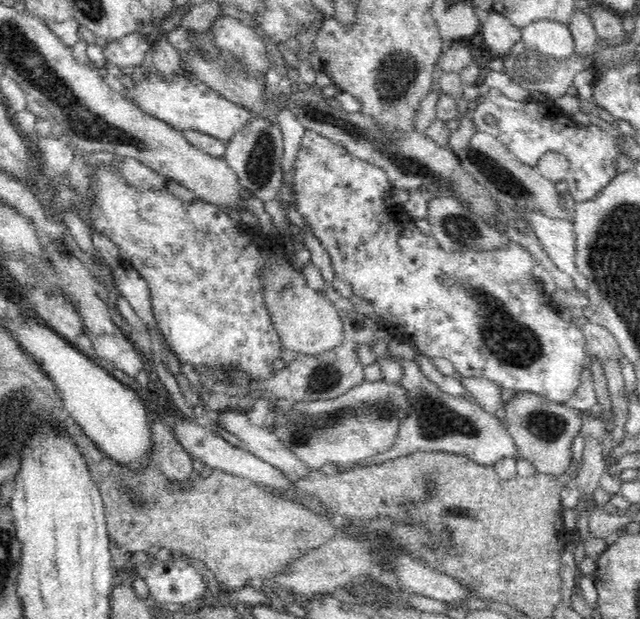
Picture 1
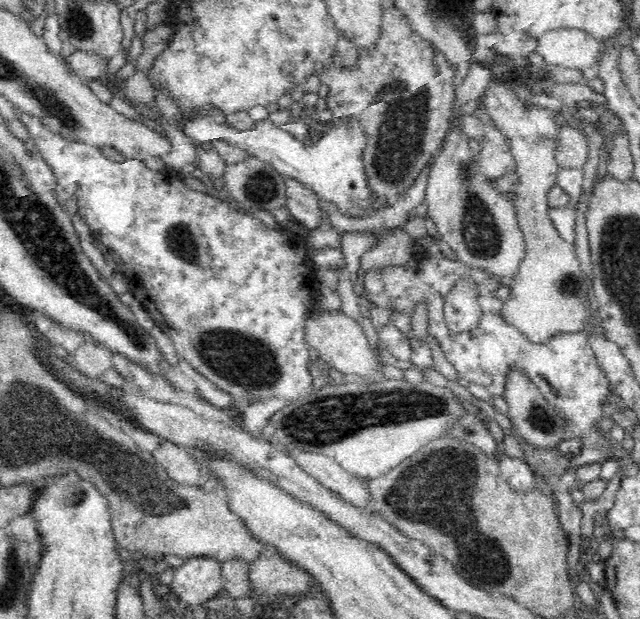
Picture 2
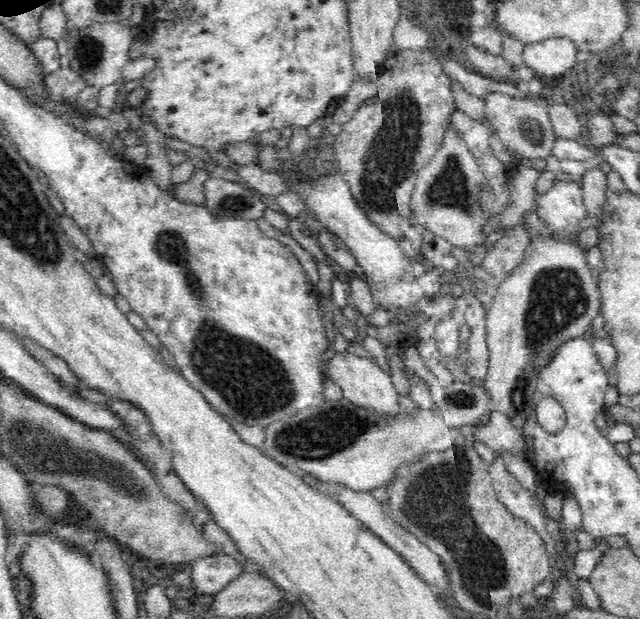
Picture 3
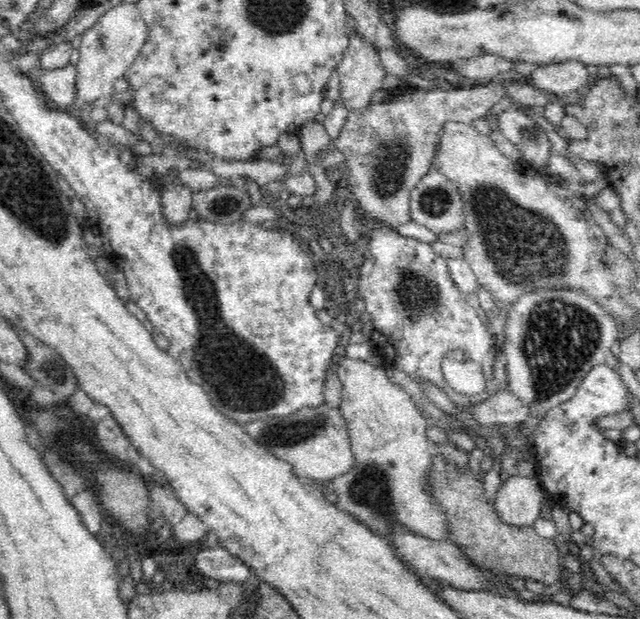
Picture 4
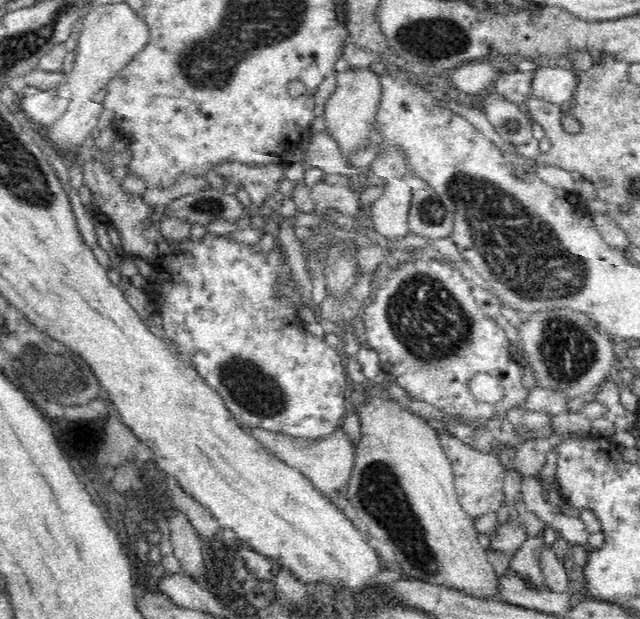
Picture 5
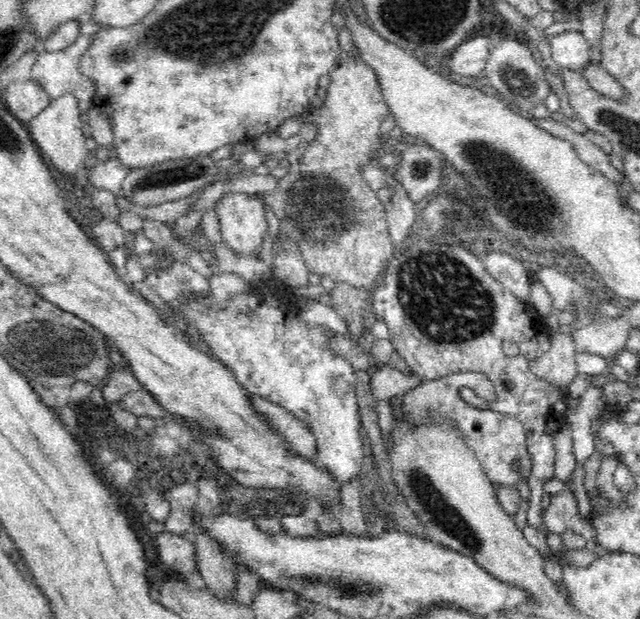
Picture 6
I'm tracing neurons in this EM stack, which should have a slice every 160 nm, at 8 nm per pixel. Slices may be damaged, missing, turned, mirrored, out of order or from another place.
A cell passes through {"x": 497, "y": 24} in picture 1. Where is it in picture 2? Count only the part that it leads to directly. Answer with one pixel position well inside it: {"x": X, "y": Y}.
{"x": 513, "y": 42}

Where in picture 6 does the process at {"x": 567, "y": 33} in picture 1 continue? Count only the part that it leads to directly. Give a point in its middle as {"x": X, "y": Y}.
{"x": 570, "y": 50}

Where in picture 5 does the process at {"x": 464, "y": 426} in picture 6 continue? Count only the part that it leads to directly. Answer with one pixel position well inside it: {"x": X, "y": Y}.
{"x": 479, "y": 477}

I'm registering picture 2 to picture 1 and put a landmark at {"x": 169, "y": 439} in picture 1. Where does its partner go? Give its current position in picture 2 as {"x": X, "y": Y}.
{"x": 180, "y": 435}

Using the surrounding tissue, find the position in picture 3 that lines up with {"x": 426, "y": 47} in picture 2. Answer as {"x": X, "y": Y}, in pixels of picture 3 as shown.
{"x": 432, "y": 30}

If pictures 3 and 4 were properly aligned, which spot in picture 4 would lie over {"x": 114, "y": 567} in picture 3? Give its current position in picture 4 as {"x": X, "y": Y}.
{"x": 101, "y": 564}

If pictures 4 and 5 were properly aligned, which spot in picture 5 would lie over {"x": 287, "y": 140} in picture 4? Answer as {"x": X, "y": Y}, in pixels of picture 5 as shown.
{"x": 281, "y": 141}

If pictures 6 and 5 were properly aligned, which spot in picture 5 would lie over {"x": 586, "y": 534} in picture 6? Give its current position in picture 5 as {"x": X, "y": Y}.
{"x": 575, "y": 588}

